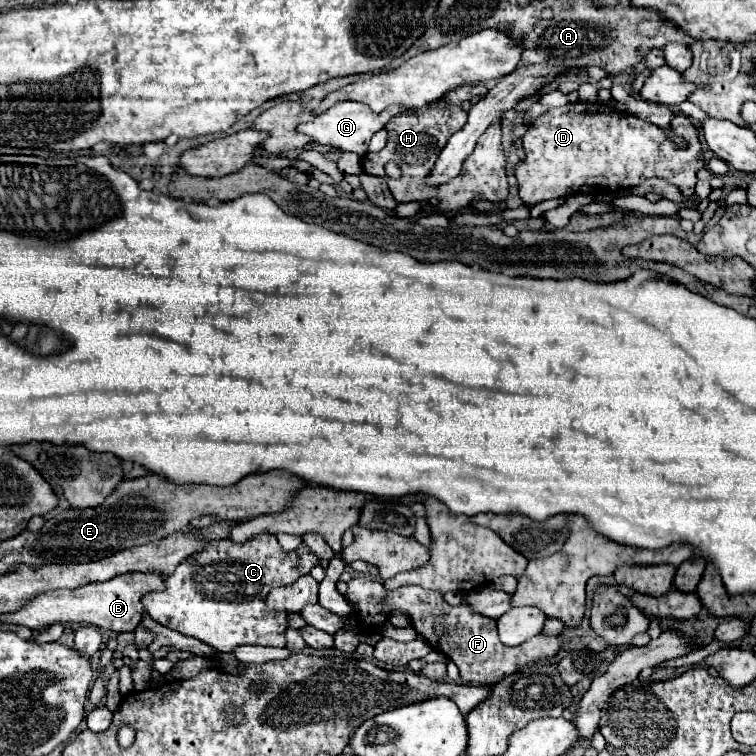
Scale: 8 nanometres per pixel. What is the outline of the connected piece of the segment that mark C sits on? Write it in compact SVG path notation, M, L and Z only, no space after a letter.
M262 534L254 540L248 540L246 544L230 544L230 542L216 542L210 544L200 554L190 556L186 562L182 562L172 576L166 578L166 588L160 592L148 592L142 598L144 610L150 614L152 620L160 622L166 628L178 630L190 638L198 638L212 646L218 652L232 652L236 646L242 644L254 644L254 646L272 646L272 648L284 648L284 630L286 630L286 612L284 610L266 610L264 600L272 588L290 586L300 576L308 574L312 566L318 564L318 558L302 544L294 552L284 552L272 534Z

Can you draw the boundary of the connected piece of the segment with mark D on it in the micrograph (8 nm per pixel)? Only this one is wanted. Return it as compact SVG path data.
M576 102L550 108L546 114L534 118L532 126L522 136L526 158L514 168L520 198L526 204L538 204L578 192L608 194L634 188L648 178L664 178L678 186L684 196L692 196L698 182L696 172L704 168L704 160L698 160L702 152L698 130L690 118L682 114L676 114L670 126L688 142L686 148L676 148L660 126L632 114L618 114L614 110L600 112L598 104Z

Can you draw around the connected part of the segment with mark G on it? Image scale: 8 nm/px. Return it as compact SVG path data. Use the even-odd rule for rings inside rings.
M350 100L348 102L336 102L330 110L318 114L312 122L300 124L298 126L298 132L310 136L314 144L332 146L332 148L340 148L340 150L348 150L348 152L356 152L356 154L364 156L366 154L366 148L370 144L370 138L378 130L382 130L388 124L388 120L392 116L396 116L400 110L402 110L400 106L390 106L384 112L376 114L370 108L366 108L364 104L358 104L358 102L350 102Z

